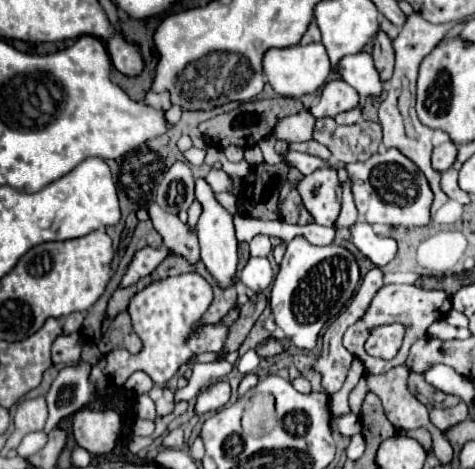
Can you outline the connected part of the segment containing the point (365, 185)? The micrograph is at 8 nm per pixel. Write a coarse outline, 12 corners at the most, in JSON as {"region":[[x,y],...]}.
{"region":[[398,149],[346,165],[366,223],[422,227],[432,191]]}

